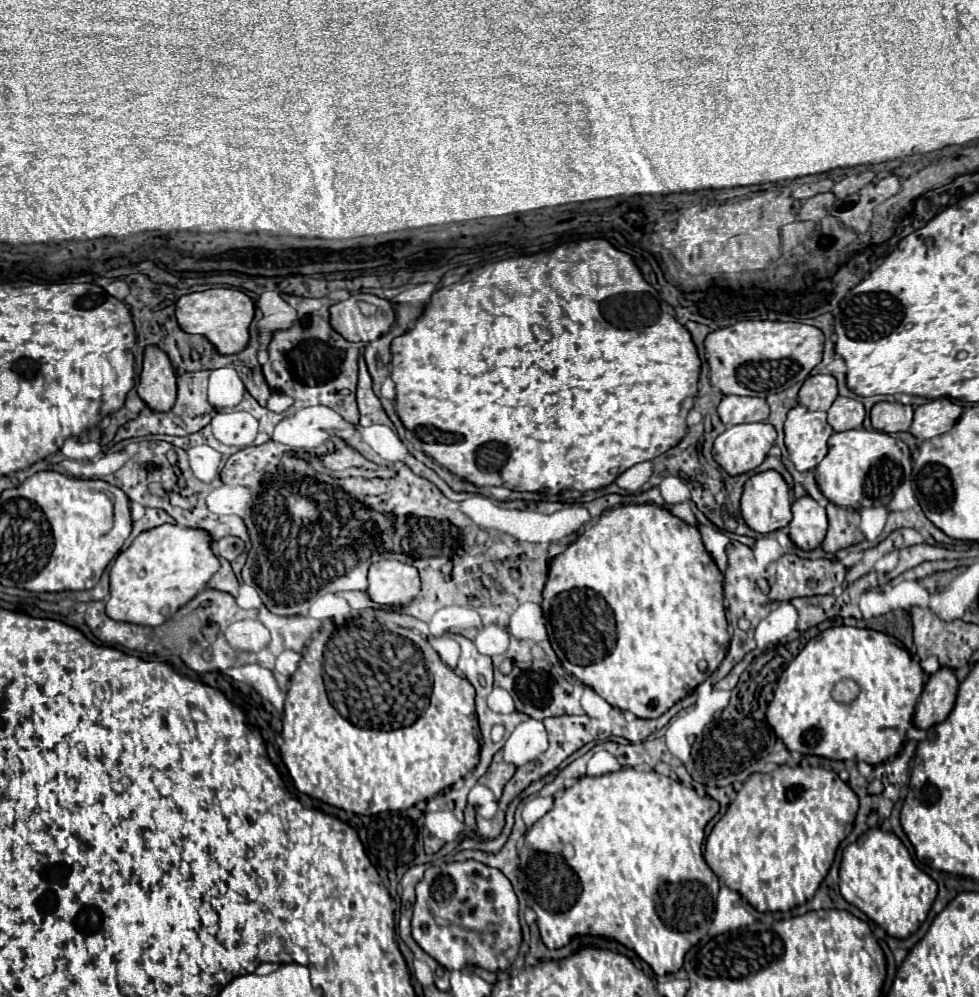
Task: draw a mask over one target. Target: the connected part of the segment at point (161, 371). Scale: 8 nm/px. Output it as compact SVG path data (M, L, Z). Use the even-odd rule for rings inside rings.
M146 346L138 396L156 412L168 412L176 400L176 374L166 352Z

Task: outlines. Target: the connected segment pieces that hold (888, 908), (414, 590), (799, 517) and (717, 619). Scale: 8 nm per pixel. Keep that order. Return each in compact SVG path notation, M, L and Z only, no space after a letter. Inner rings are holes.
M870 828L854 844L848 844L840 862L840 894L860 908L872 922L894 938L906 938L920 928L936 898L936 882L910 858L906 846L894 832Z
M380 560L370 566L368 594L384 608L402 608L420 592L418 570L398 560Z
M802 496L792 502L790 540L802 550L814 550L822 544L828 528L826 510L810 496Z
M622 504L606 510L590 528L586 528L562 554L552 558L548 580L544 586L544 600L542 610L544 616L552 628L552 648L558 654L562 666L582 684L590 686L596 694L600 694L608 704L628 710L638 718L658 718L668 708L672 708L678 700L688 696L698 684L702 684L724 660L730 634L728 634L728 622L724 616L724 592L722 592L724 574L718 570L714 558L710 558L710 552L702 546L702 538L698 532L698 526L686 524L684 520L670 514L666 508L660 508L656 504Z

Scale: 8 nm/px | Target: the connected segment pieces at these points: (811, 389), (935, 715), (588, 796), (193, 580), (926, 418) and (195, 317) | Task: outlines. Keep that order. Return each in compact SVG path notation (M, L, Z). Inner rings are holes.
M830 374L808 376L798 392L798 402L808 410L828 410L838 396L836 378Z
M942 666L938 672L930 674L914 710L914 726L928 730L930 726L944 722L954 708L956 692L958 680L950 668Z
M620 768L616 772L608 772L602 776L580 776L572 786L568 786L564 792L556 794L554 806L550 812L546 812L532 828L526 830L524 844L518 852L520 856L520 870L526 876L526 890L528 890L528 902L532 910L536 912L536 922L540 930L540 938L548 948L560 948L570 942L572 936L576 934L594 934L594 936L604 936L604 938L614 938L622 942L626 948L634 950L644 962L650 964L654 974L664 976L678 972L684 962L684 954L708 934L710 928L710 916L714 912L714 902L718 896L720 882L716 874L710 870L710 866L702 858L702 840L704 840L704 828L706 824L718 814L718 802L710 796L698 796L694 788L684 786L678 780L672 780L668 776L662 776L654 770L636 770L636 768ZM566 844L572 844L574 856L566 860L562 856L562 848Z
M160 524L144 530L134 542L118 554L110 570L110 600L106 614L112 620L160 626L172 618L178 608L188 604L204 590L208 580L220 570L220 560L212 550L214 540L208 530L180 524Z
M950 398L930 400L914 410L914 422L910 426L910 434L914 434L918 440L940 436L954 426L960 414L962 406L952 402Z
M210 288L192 292L176 302L176 318L184 332L206 336L220 354L238 354L248 344L248 328L254 318L254 302L238 288Z

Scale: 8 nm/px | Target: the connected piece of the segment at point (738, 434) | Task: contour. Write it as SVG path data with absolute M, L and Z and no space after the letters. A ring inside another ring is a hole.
M768 422L728 426L716 438L712 454L730 476L738 476L760 466L774 440L776 430Z

